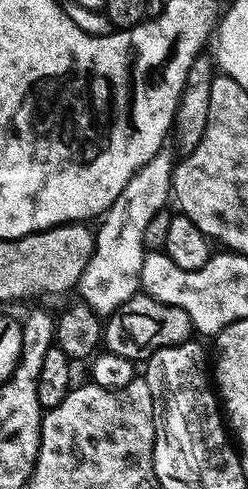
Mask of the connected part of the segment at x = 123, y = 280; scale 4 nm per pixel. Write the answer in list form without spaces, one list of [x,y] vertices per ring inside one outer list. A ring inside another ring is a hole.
[[[160,147],[134,171],[132,178],[122,187],[122,195],[118,195],[99,218],[100,230],[97,228],[94,233],[96,245],[78,286],[79,300],[97,315],[111,313],[126,299],[137,296],[140,289],[140,271],[146,252],[144,232],[157,211],[169,204],[167,201],[170,201],[172,192],[174,156],[166,148]]]

